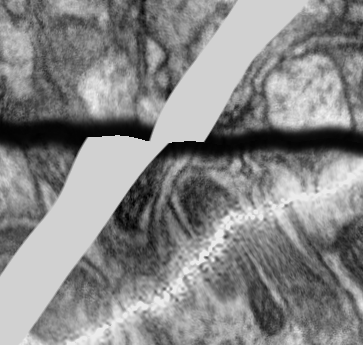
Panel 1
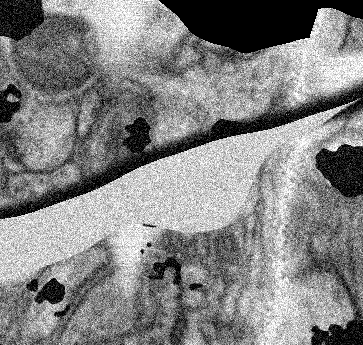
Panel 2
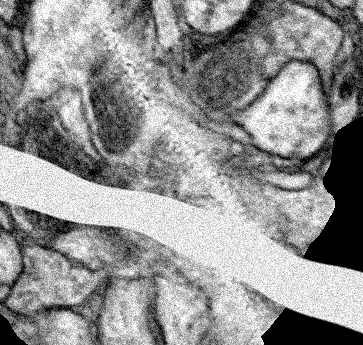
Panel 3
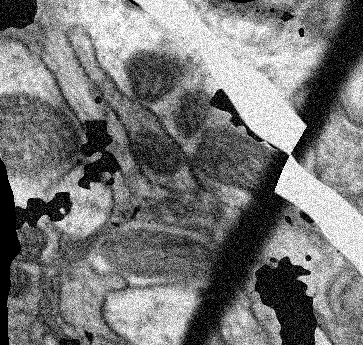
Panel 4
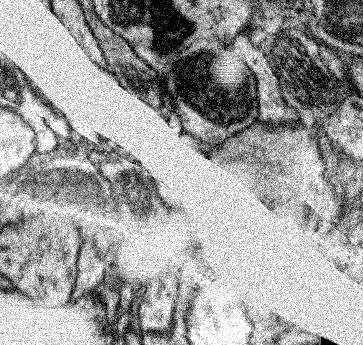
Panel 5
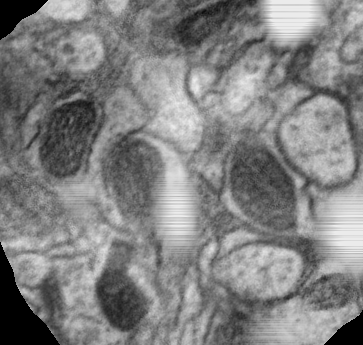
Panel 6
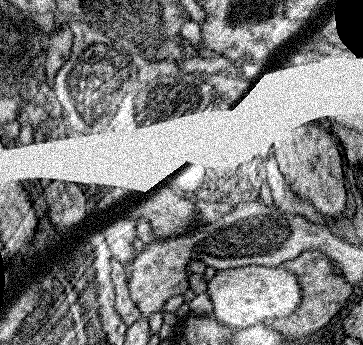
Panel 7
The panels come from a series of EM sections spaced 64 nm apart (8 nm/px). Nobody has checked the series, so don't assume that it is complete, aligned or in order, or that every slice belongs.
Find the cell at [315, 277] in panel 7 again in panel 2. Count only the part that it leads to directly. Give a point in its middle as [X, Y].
[355, 240]

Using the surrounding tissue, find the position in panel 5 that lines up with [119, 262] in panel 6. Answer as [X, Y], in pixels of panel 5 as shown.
[167, 25]

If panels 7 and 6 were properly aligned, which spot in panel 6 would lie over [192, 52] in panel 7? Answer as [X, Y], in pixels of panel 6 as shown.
[107, 227]

